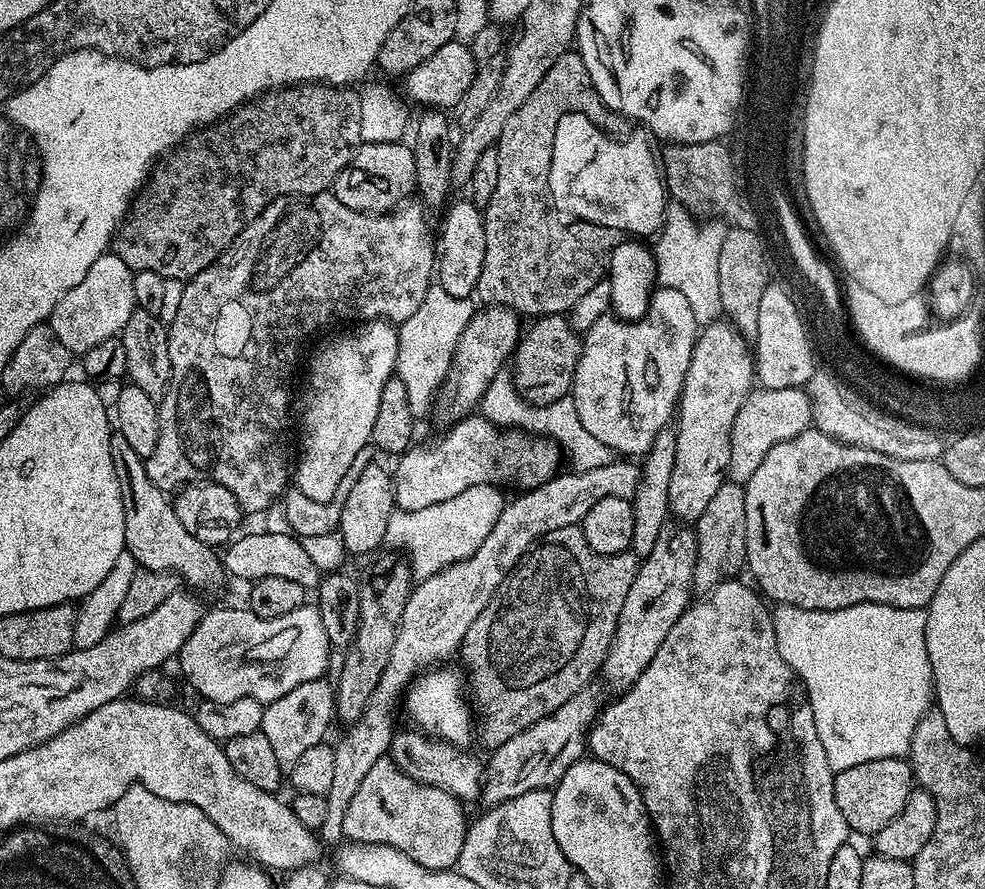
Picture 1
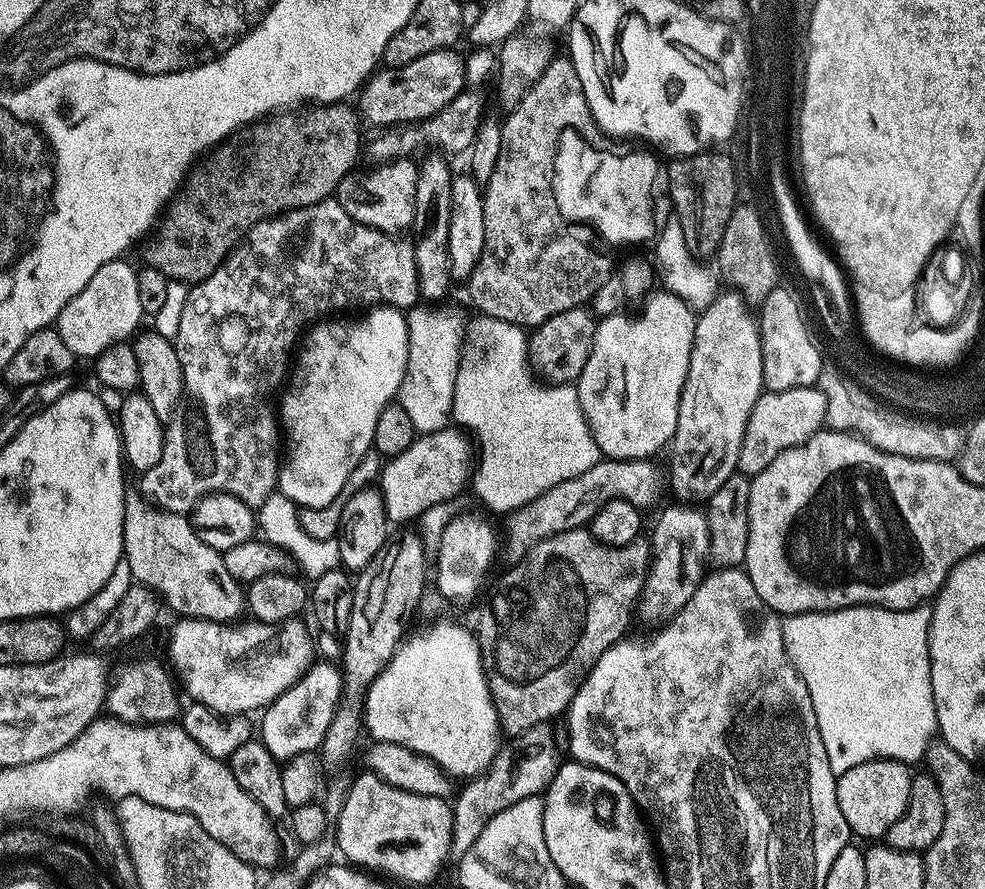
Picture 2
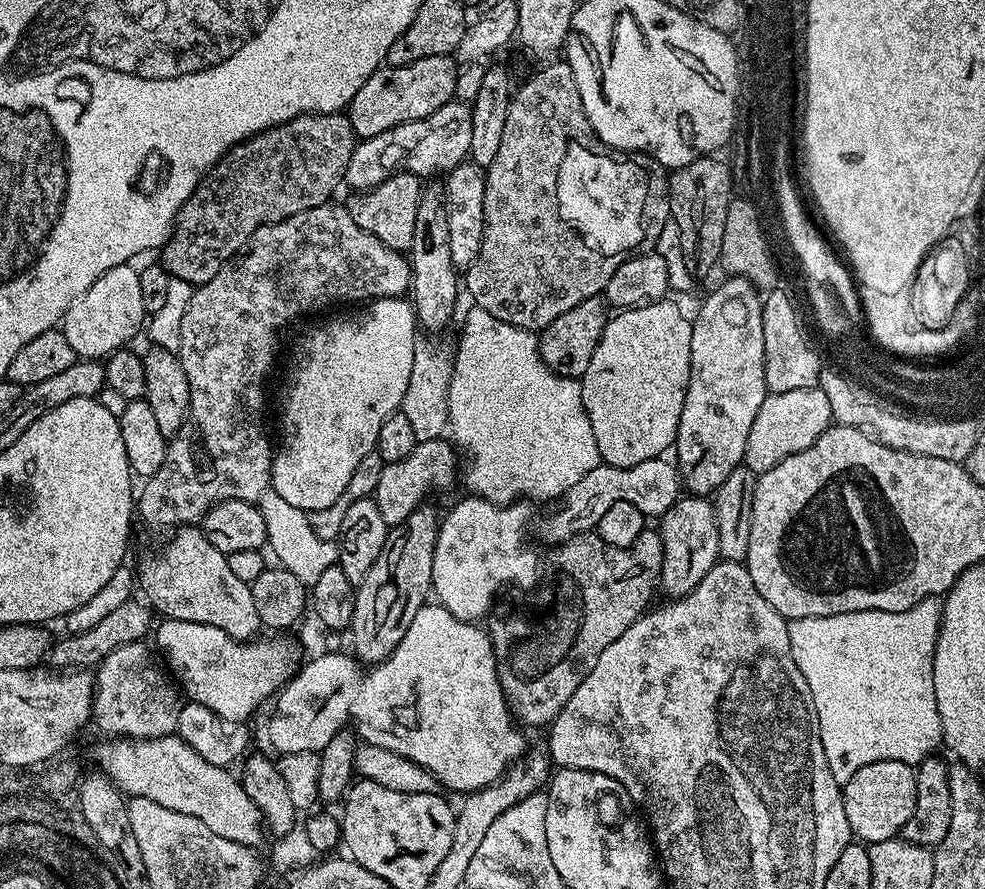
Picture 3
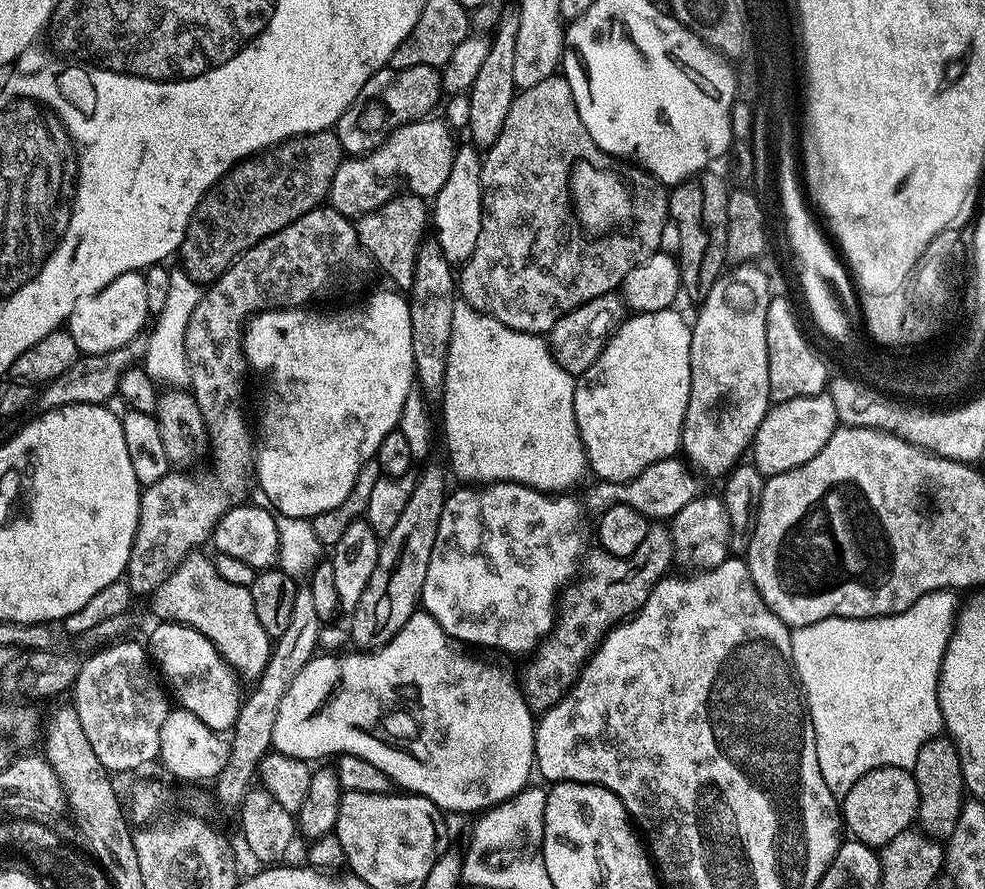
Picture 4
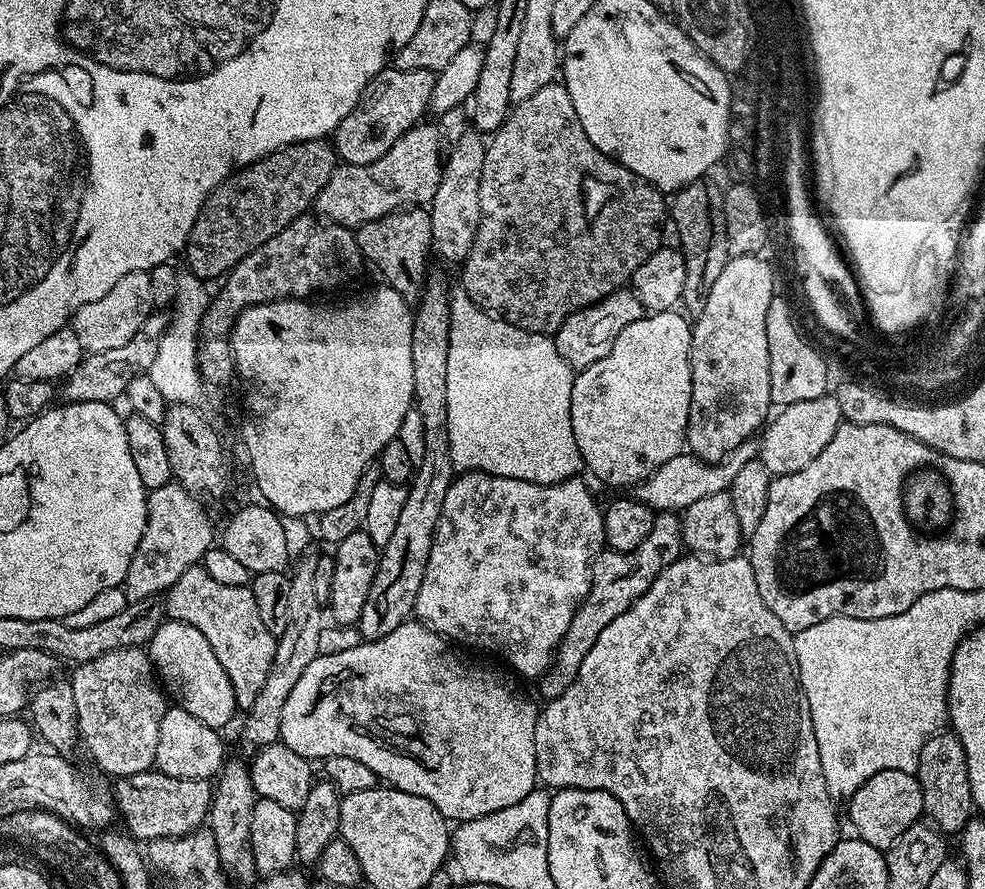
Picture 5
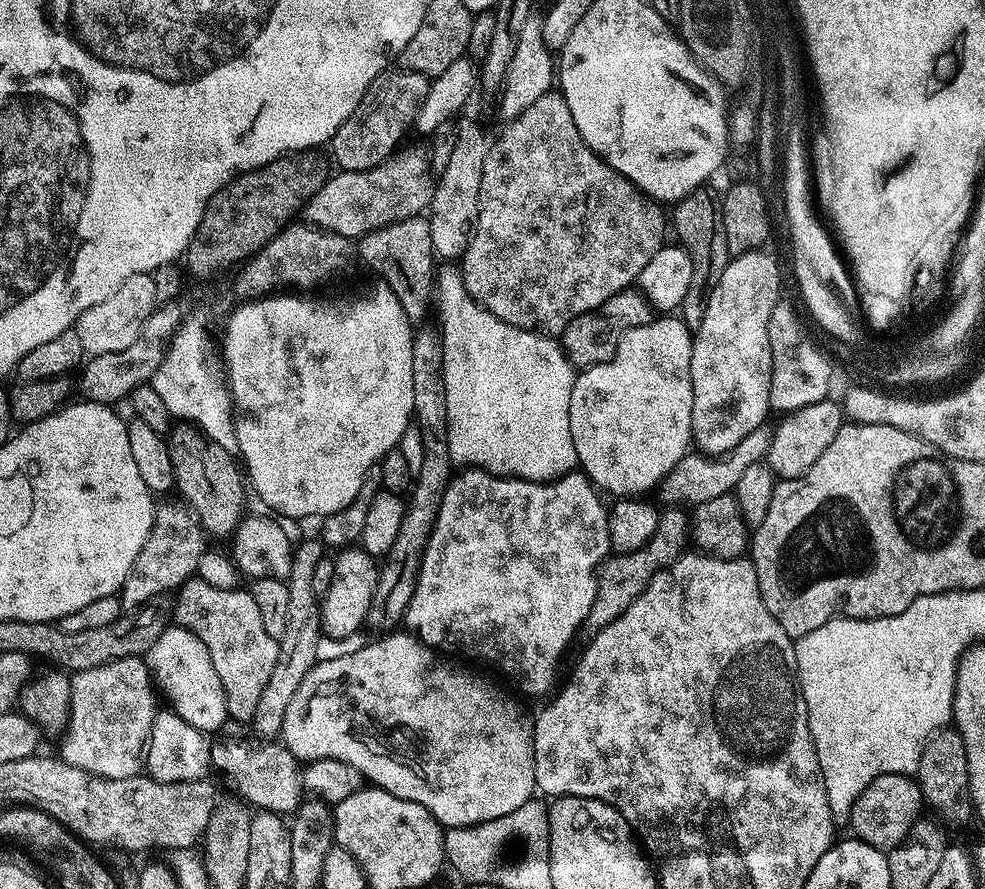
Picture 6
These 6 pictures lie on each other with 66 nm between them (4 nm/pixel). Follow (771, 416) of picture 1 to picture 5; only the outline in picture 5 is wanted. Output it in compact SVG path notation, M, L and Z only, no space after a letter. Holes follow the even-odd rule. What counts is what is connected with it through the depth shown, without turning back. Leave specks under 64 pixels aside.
M832 394L819 396L810 402L785 404L777 412L780 413L777 416L775 413L767 421L758 440L758 459L773 477L794 474L810 466L810 462L814 462L814 458L818 458L822 450L826 450L830 438L834 438L834 434L842 423L841 408L838 406L835 395Z

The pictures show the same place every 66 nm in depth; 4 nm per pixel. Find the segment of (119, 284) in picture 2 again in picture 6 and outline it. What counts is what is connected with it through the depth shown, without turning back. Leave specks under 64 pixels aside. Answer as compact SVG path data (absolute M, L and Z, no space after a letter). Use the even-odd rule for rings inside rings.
M149 273L134 274L122 282L122 286L106 302L98 302L98 306L90 306L74 325L74 330L81 340L85 353L89 357L98 354L114 354L114 350L126 350L134 338L142 330L142 326L150 318L150 314L158 307L154 294L154 282Z

